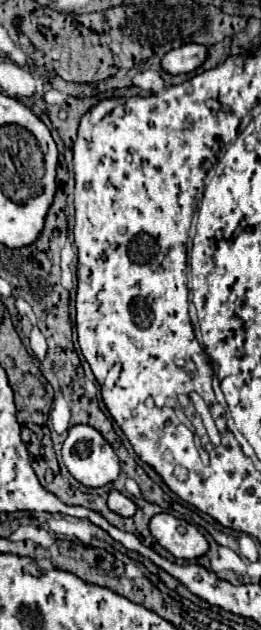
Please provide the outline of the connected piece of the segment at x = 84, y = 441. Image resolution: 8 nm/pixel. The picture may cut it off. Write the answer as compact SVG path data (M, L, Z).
M76 424L68 430L68 436L62 444L62 460L64 460L64 466L68 468L68 472L84 486L88 488L98 488L98 486L104 486L108 482L114 482L120 474L120 460L116 456L116 452L112 450L112 446L104 440L104 436L92 428L92 426L86 426L86 424Z

